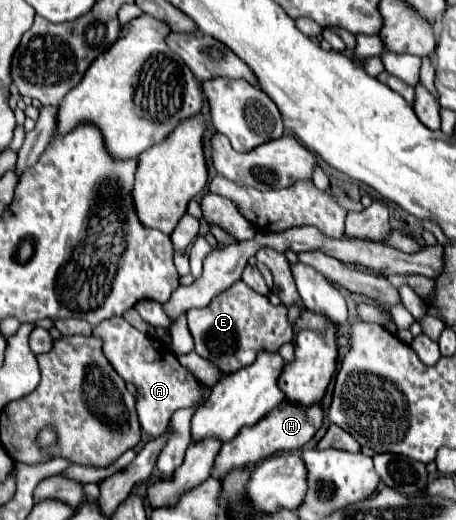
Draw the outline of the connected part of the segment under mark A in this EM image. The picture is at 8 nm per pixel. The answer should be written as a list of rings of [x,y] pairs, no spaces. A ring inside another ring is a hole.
[[[112,317],[98,323],[92,329],[92,335],[102,341],[104,355],[114,367],[114,371],[124,381],[130,381],[136,387],[136,409],[138,409],[140,425],[148,435],[160,437],[166,431],[168,419],[176,409],[196,407],[202,403],[204,387],[196,379],[196,375],[188,367],[180,365],[176,355],[172,355],[172,351],[164,343],[160,343],[158,339],[152,341],[148,335],[132,327],[124,317]],[[168,353],[170,353],[170,365],[166,363]]]

